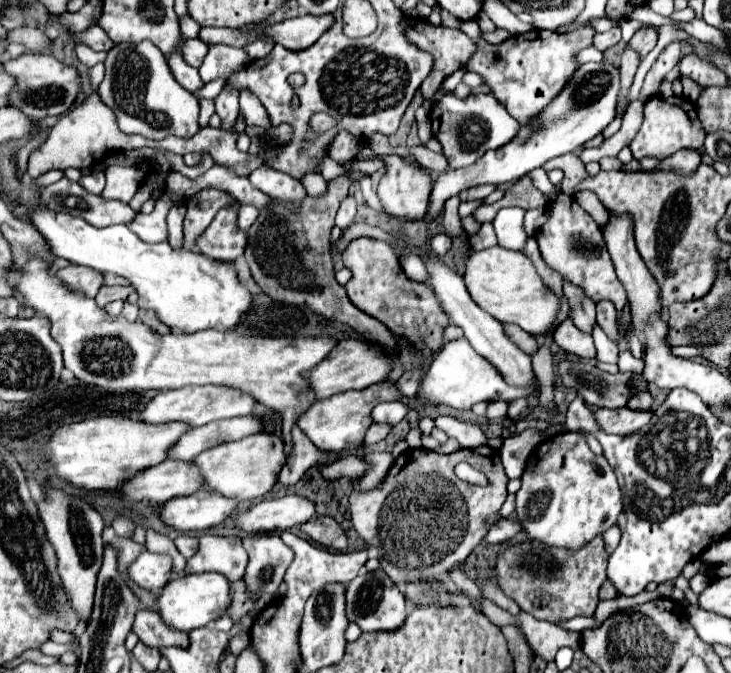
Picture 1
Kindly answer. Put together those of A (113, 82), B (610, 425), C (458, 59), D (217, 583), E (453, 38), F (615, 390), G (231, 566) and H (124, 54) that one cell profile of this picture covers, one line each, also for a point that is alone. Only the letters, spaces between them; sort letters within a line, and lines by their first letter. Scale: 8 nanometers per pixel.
A H
B
C E
D
F
G

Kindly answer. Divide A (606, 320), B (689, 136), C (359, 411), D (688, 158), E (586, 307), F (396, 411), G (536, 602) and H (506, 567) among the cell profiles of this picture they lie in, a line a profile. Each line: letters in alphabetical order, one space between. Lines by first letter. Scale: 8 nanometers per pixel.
A
B
C
D
E
F
G H

